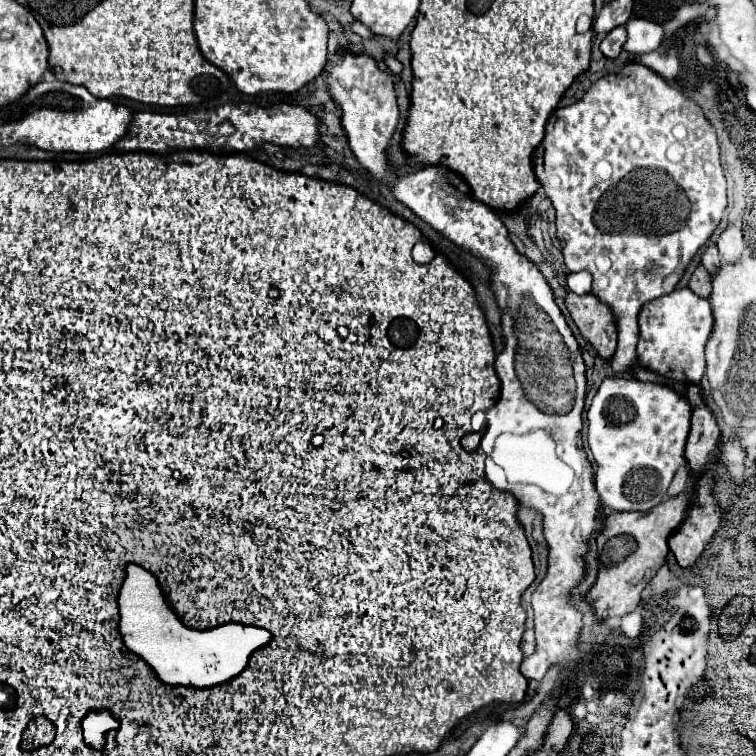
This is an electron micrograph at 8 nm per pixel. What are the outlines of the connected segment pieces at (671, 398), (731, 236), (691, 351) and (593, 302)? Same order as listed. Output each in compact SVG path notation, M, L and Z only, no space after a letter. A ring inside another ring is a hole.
M609 376L601 382L587 420L587 442L597 464L595 488L601 504L615 512L647 512L661 504L675 472L685 466L685 444L691 430L689 400L655 382Z
M727 226L727 230L721 234L717 246L719 246L719 254L721 254L725 264L737 264L741 260L743 250L745 250L741 228L739 226Z
M689 288L673 290L671 294L659 296L659 298L647 302L639 314L641 334L639 334L639 346L637 346L637 362L643 368L653 370L669 380L685 382L685 384L699 384L705 374L705 346L713 332L713 324L715 324L715 320L713 320L713 308L711 308L709 300L697 298Z
M573 292L567 294L565 302L571 318L587 342L591 342L603 358L611 358L617 346L617 328L609 306L605 306L593 294L577 296Z

